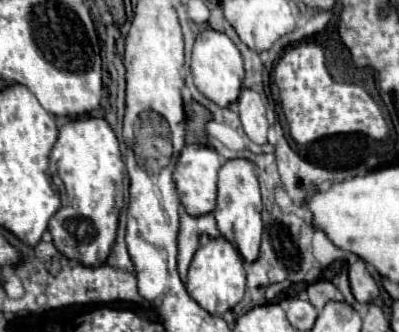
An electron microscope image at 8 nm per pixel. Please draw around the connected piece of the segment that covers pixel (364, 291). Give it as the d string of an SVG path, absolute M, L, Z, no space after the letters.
M356 260L350 266L350 288L352 288L354 298L360 304L370 304L370 302L374 302L378 298L380 288L378 288L378 284L376 284L374 276L370 274L364 260Z

